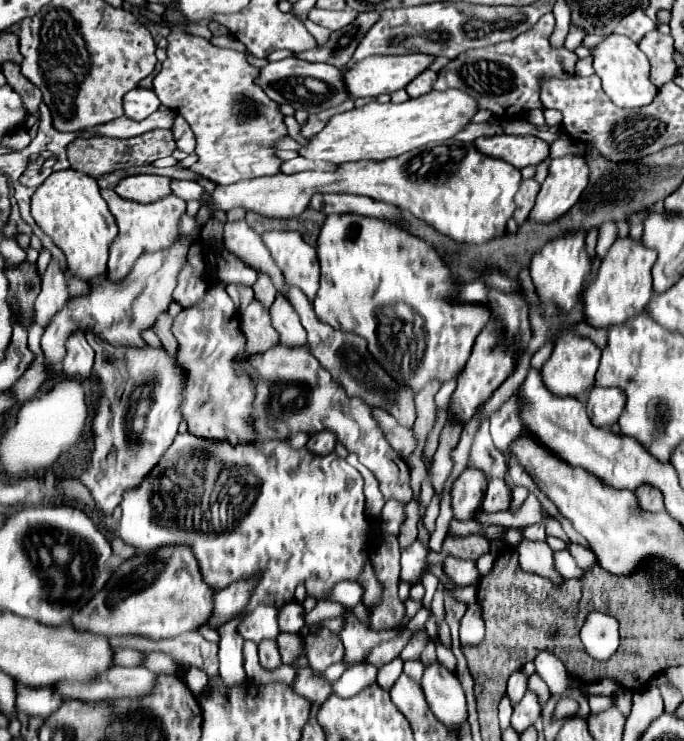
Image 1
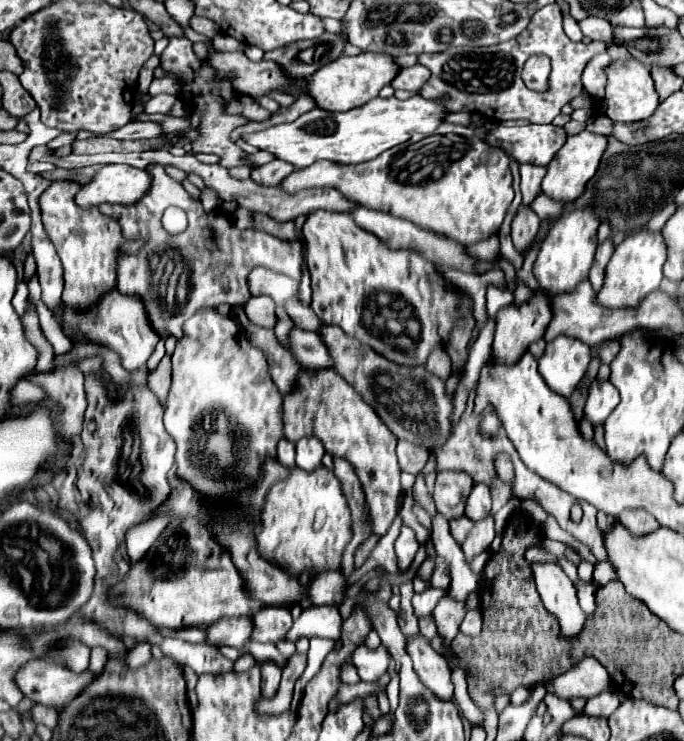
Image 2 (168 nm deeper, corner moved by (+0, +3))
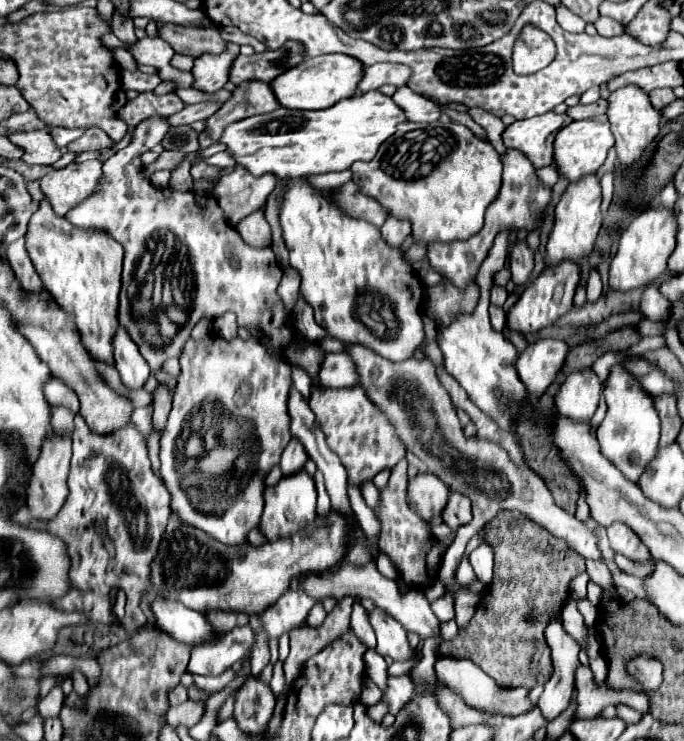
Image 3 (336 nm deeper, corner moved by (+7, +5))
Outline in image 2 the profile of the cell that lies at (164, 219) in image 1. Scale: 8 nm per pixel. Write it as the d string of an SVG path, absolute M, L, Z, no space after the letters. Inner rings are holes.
M150 166L148 172L154 176L152 188L148 192L148 196L144 196L140 202L136 204L100 204L100 212L114 218L120 228L122 228L122 236L126 240L142 240L144 246L140 248L138 254L122 254L118 256L118 290L124 294L140 294L146 302L146 310L150 312L150 322L154 326L154 330L166 338L168 334L174 334L176 338L182 336L182 326L184 322L196 312L196 308L202 306L218 306L218 304L230 304L230 306L242 306L246 304L246 300L250 298L248 292L248 274L252 268L256 266L264 266L270 268L278 274L290 276L294 280L300 282L302 280L302 272L304 272L304 262L306 262L306 250L304 244L300 240L282 240L276 238L264 230L238 230L232 222L230 214L224 214L222 210L212 210L210 214L206 214L202 210L202 204L194 198L188 196L188 192L182 188L182 184L178 184L176 180L172 180L160 166ZM168 206L180 206L182 210L186 210L188 214L188 228L182 234L168 234L162 226L162 214Z

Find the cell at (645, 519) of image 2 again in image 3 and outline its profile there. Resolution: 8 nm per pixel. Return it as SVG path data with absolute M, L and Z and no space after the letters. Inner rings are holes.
M617 522L613 526L607 528L607 534L609 534L609 542L611 542L611 548L623 556L627 556L629 560L635 560L635 562L641 562L641 560L649 560L649 552L645 548L645 544L639 540L639 536L627 528L625 524Z

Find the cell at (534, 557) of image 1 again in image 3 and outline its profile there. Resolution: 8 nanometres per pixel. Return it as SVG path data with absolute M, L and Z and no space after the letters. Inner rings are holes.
M561 618L549 622L545 630L547 644L553 652L555 672L545 684L545 690L537 702L543 718L547 722L555 720L571 702L575 688L575 670L579 666L579 644L563 630Z

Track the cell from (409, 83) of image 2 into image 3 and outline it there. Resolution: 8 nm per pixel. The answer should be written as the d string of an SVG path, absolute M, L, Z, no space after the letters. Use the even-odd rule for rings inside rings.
M375 64L363 70L363 78L359 80L357 88L359 92L371 92L383 84L405 86L409 74L411 74L409 66L403 64Z

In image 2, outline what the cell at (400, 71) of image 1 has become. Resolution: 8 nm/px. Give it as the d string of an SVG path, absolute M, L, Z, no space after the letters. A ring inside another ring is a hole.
M364 52L358 56L340 56L338 60L330 62L328 66L320 68L312 78L308 86L308 94L316 100L316 104L330 112L342 112L356 106L362 106L378 96L378 92L392 82L394 72L398 72L398 64L394 56L378 54L378 52Z

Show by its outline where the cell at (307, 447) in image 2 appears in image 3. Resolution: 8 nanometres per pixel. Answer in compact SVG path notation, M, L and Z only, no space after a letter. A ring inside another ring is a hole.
M293 438L293 440L287 444L287 448L283 450L283 454L281 454L279 466L281 466L283 476L299 472L299 470L305 466L305 462L307 462L307 454L305 454L303 446L301 446L301 442L299 442L297 438Z

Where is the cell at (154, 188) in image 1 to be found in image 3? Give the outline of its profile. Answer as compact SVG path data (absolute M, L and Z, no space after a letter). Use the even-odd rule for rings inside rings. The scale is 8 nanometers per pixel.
M71 162L61 170L47 172L41 178L41 192L49 200L55 214L65 216L75 208L83 198L95 192L95 186L101 178L101 162Z

